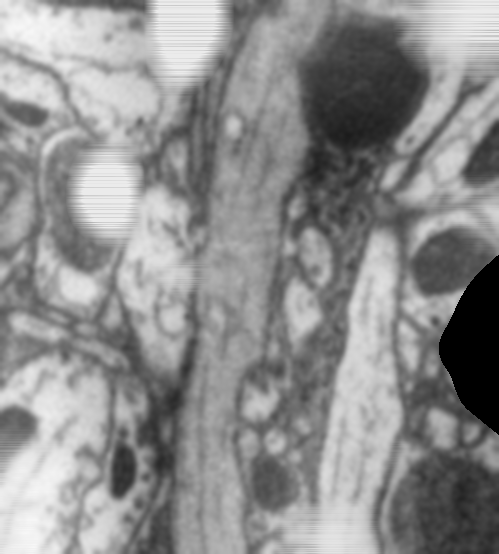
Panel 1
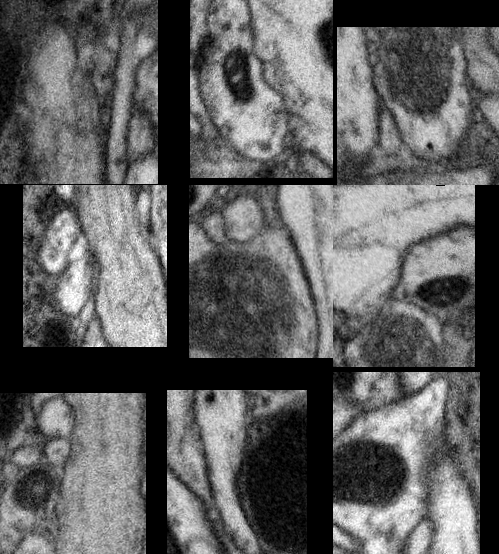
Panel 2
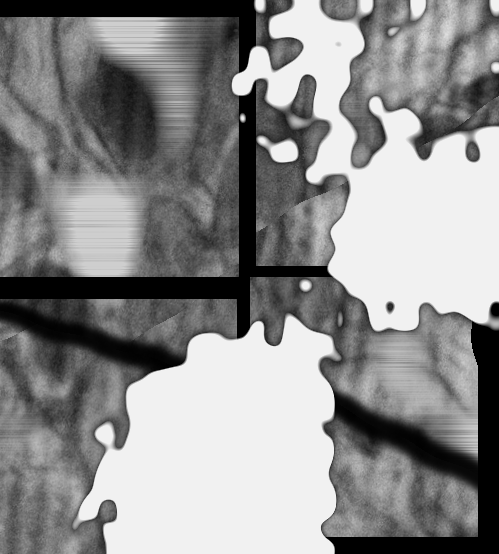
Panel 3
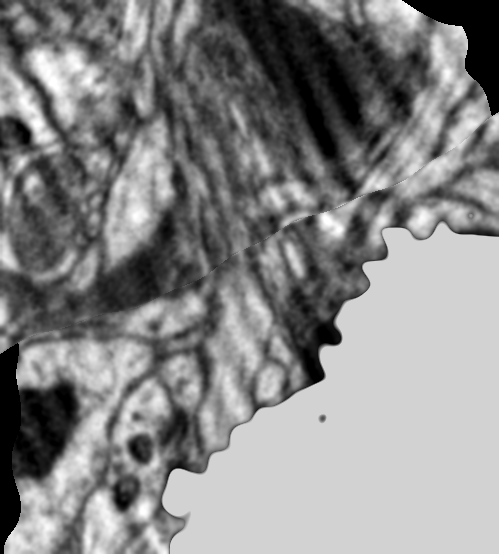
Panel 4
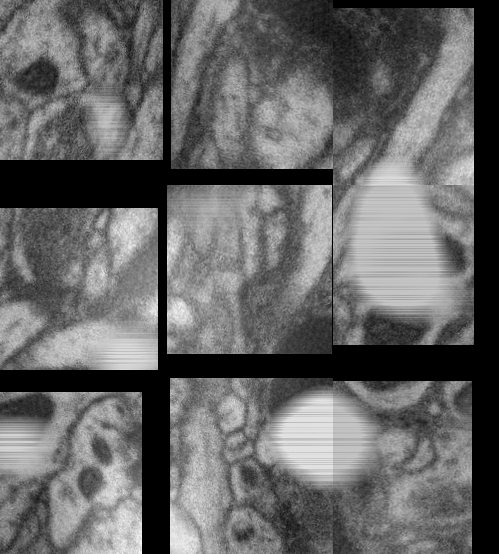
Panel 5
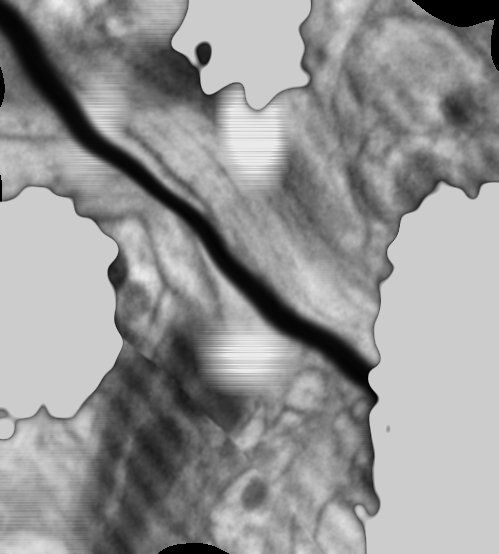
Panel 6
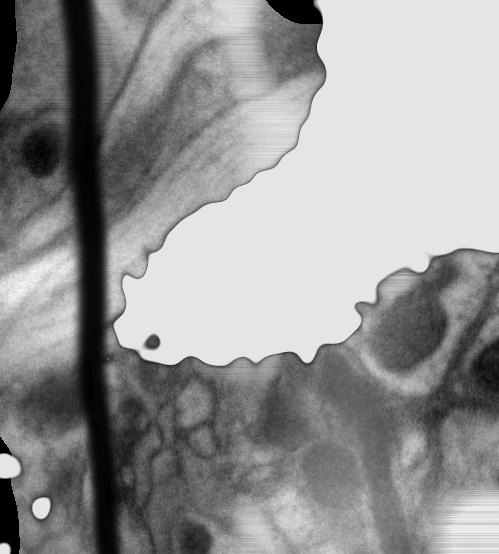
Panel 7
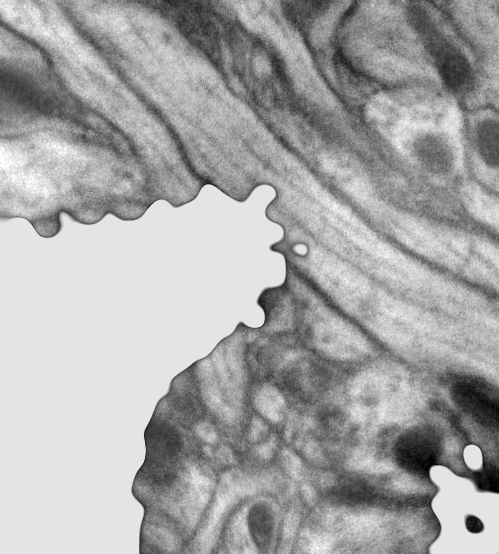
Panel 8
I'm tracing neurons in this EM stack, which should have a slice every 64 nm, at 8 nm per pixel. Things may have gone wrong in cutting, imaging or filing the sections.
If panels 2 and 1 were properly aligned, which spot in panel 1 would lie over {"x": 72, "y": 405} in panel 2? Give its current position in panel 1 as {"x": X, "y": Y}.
{"x": 241, "y": 387}

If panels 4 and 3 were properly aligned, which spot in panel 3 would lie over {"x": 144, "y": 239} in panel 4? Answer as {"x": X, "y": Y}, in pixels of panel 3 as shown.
{"x": 319, "y": 249}

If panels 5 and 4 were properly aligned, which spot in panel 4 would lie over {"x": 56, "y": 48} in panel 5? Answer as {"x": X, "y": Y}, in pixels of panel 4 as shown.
{"x": 25, "y": 101}

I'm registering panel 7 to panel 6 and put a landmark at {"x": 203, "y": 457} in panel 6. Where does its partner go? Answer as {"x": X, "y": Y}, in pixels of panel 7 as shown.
{"x": 271, "y": 487}

